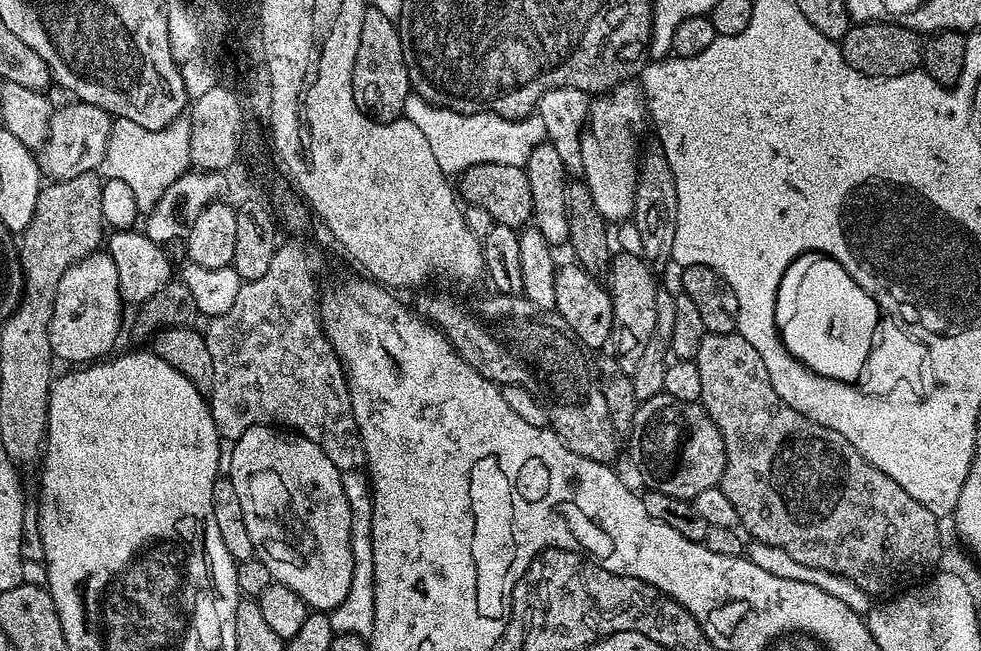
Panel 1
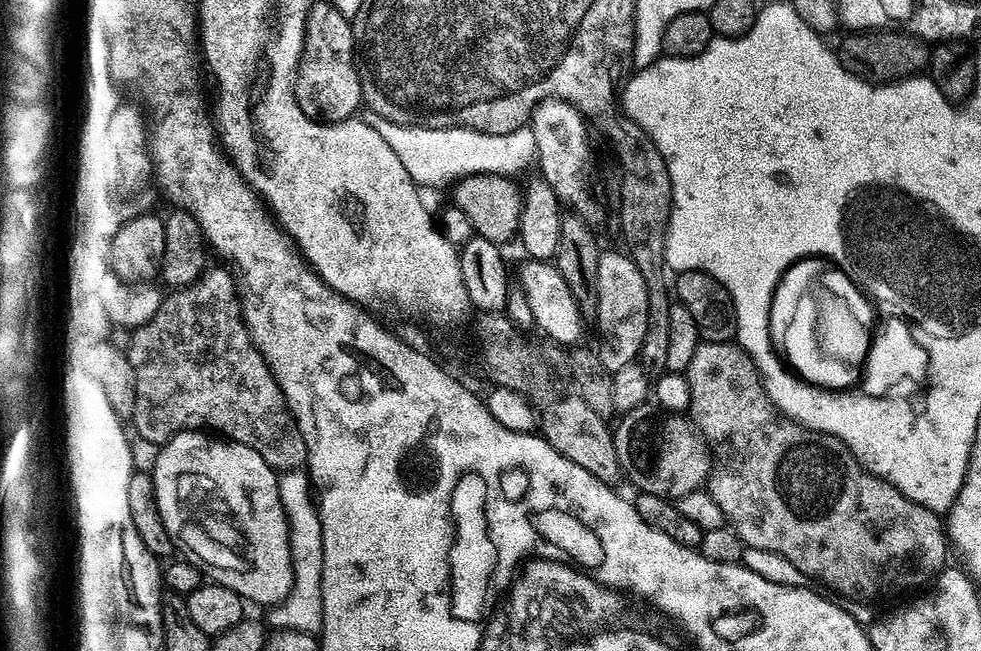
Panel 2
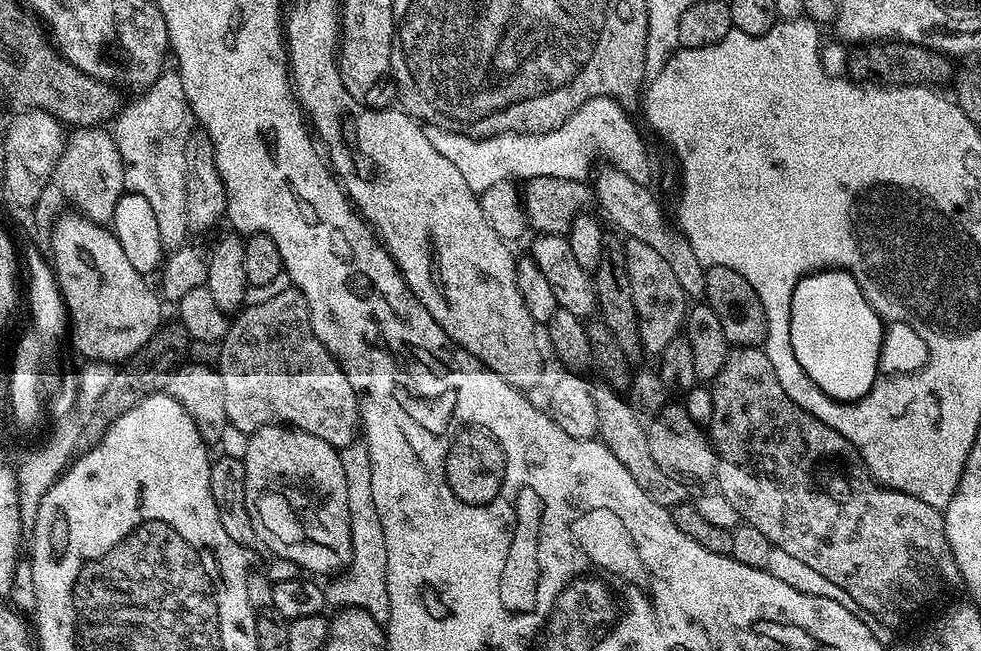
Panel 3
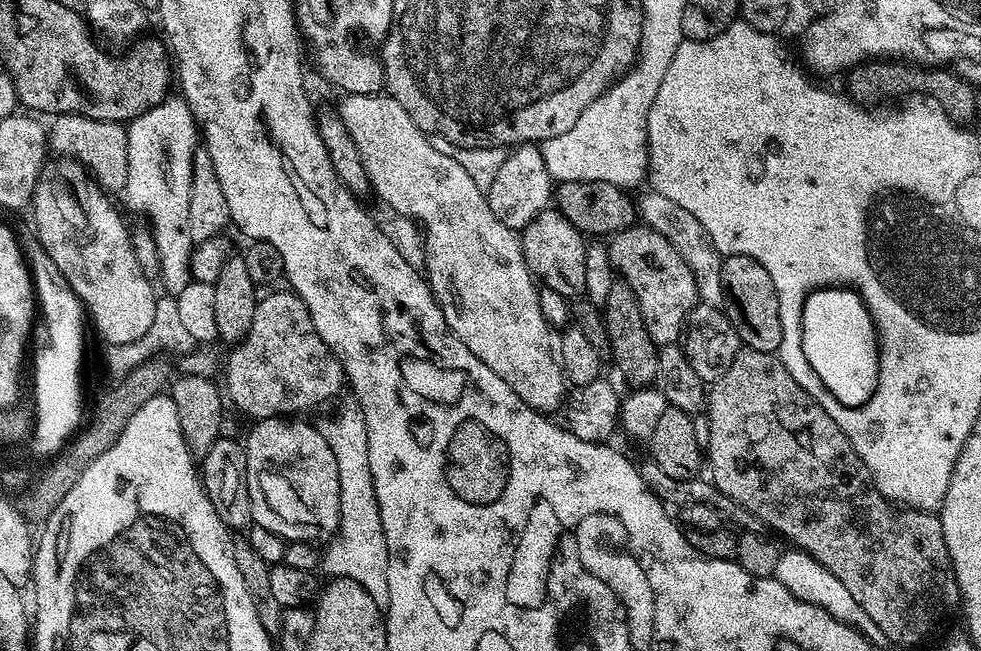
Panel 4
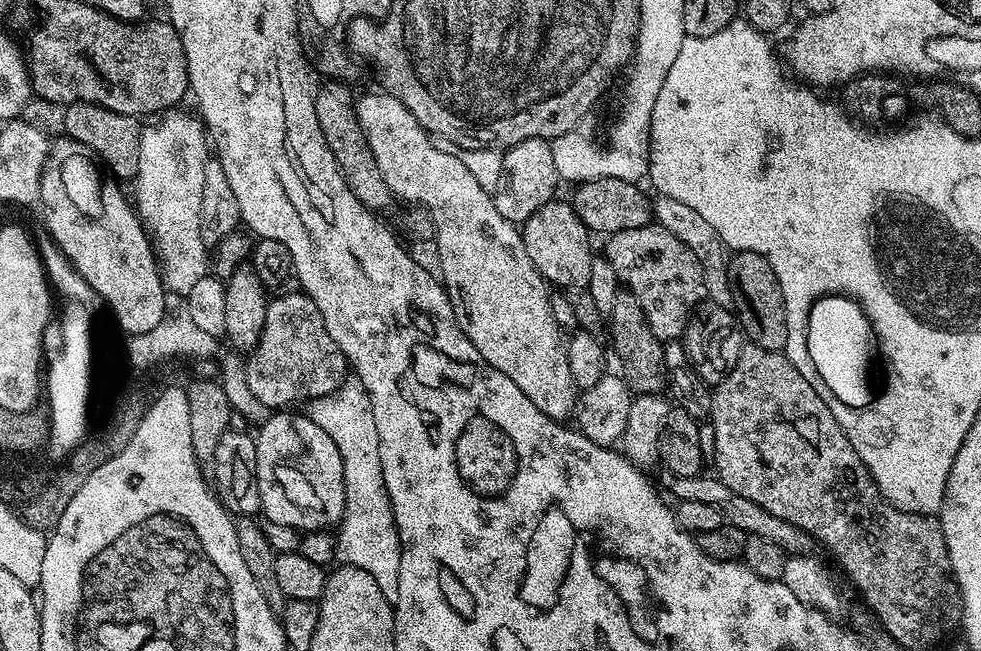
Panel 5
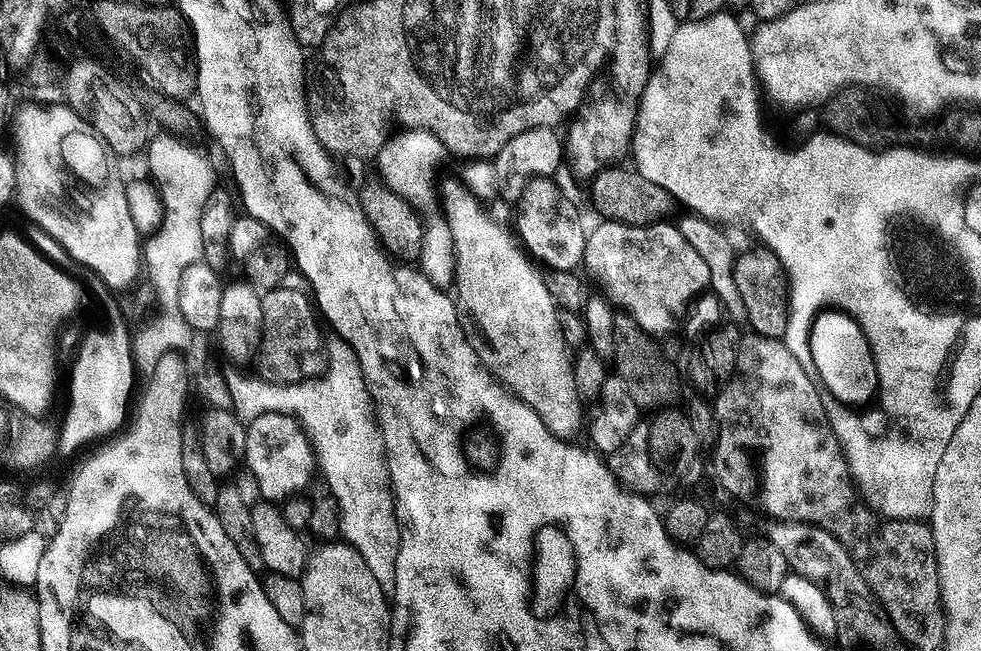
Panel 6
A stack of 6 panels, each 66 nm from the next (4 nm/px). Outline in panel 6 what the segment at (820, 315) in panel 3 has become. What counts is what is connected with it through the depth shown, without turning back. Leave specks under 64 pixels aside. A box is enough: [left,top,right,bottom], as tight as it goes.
[803,306,876,400]

